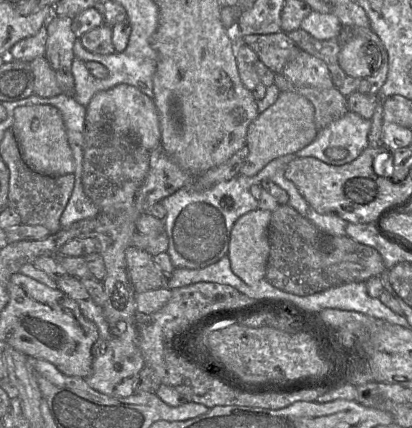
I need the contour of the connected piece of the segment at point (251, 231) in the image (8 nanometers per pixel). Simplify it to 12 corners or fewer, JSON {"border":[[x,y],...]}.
{"border":[[271,211],[232,228],[231,270],[247,285],[265,278]]}

